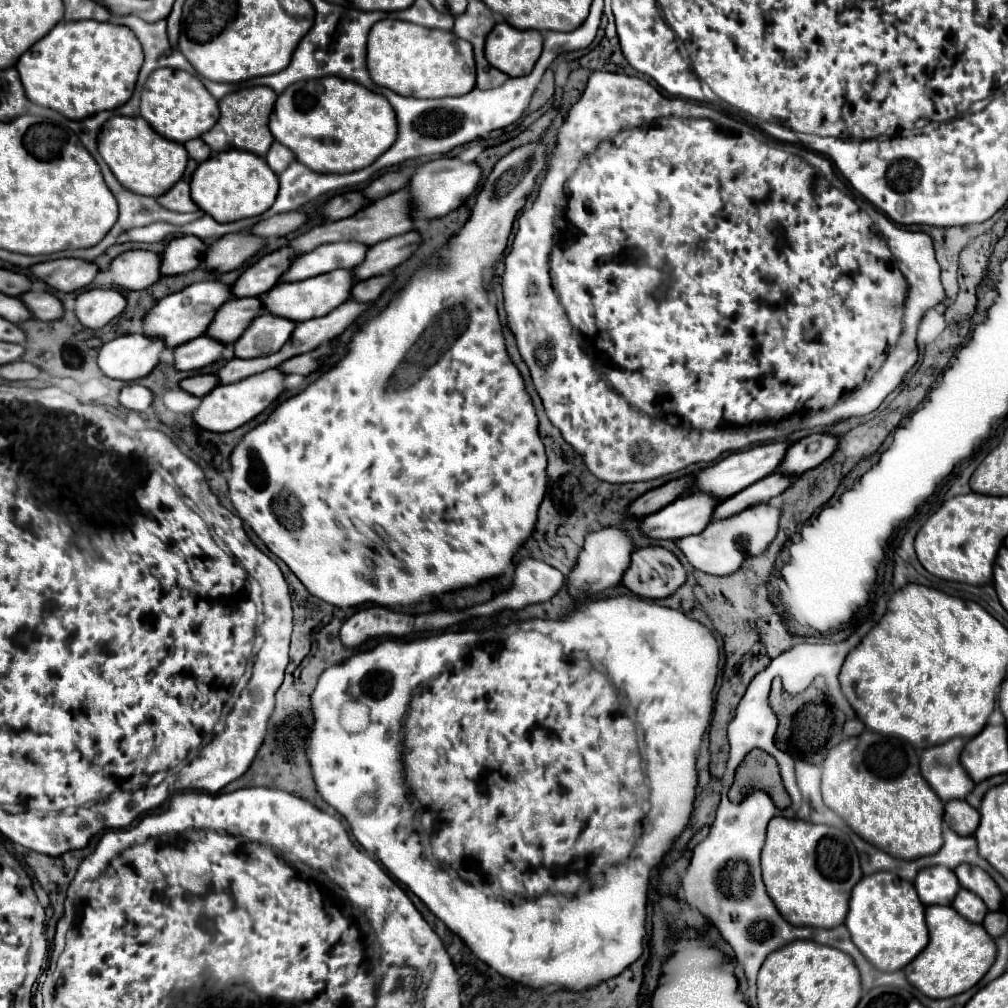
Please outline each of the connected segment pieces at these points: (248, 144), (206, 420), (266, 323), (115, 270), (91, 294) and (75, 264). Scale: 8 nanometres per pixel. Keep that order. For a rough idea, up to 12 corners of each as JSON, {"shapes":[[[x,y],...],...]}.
{"shapes":[[[243,88],[219,100],[221,118],[201,136],[217,152],[265,156],[277,94]],[[283,374],[215,386],[193,412],[199,428],[231,432],[283,392]],[[257,316],[235,340],[237,358],[277,352],[295,322]],[[131,250],[111,260],[113,282],[149,288],[159,274],[155,252]],[[93,288],[75,298],[85,328],[103,328],[121,314],[117,290]],[[75,258],[33,264],[27,270],[59,292],[75,292],[97,274]]]}

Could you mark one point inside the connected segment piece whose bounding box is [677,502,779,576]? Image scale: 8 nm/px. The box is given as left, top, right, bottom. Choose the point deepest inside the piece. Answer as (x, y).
(719, 550)

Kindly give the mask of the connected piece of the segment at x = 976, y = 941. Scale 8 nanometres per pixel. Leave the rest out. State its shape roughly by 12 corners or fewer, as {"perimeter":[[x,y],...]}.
{"perimeter":[[927,906],[927,948],[905,966],[911,986],[951,998],[995,960],[981,924]]}

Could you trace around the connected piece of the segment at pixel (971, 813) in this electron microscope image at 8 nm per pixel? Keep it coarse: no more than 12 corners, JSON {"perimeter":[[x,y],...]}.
{"perimeter":[[965,800],[945,804],[945,824],[971,836],[979,812]]}

